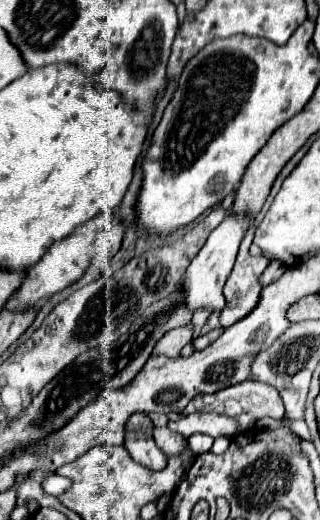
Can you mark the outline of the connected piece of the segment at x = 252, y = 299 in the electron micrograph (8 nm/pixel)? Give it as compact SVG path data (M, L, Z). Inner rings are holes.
M249 226L249 230L245 232L241 246L239 246L239 254L237 254L237 262L235 268L225 284L225 308L221 310L221 326L231 326L237 320L241 320L241 316L247 316L249 310L253 310L253 306L257 304L257 296L261 292L259 286L259 274L265 270L265 266L269 264L267 258L253 258L249 254L249 238L255 236L257 226Z

